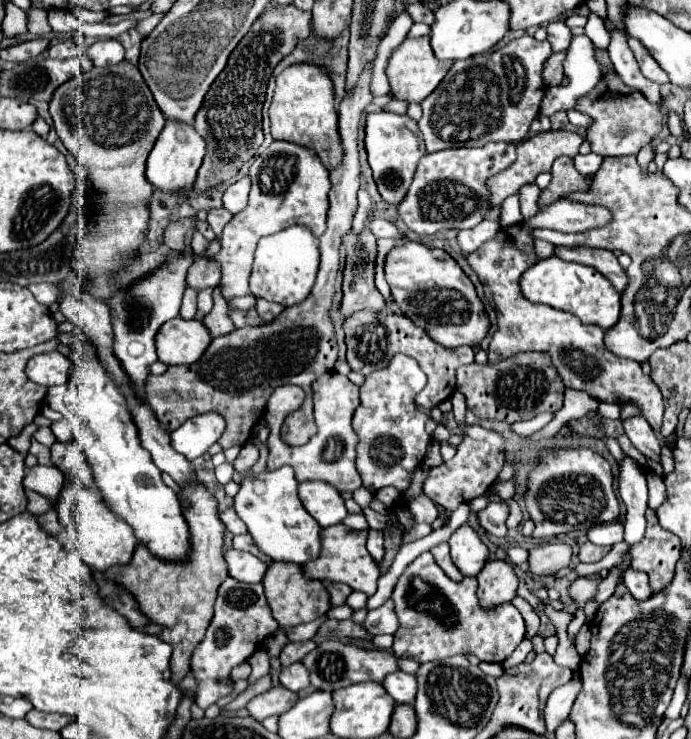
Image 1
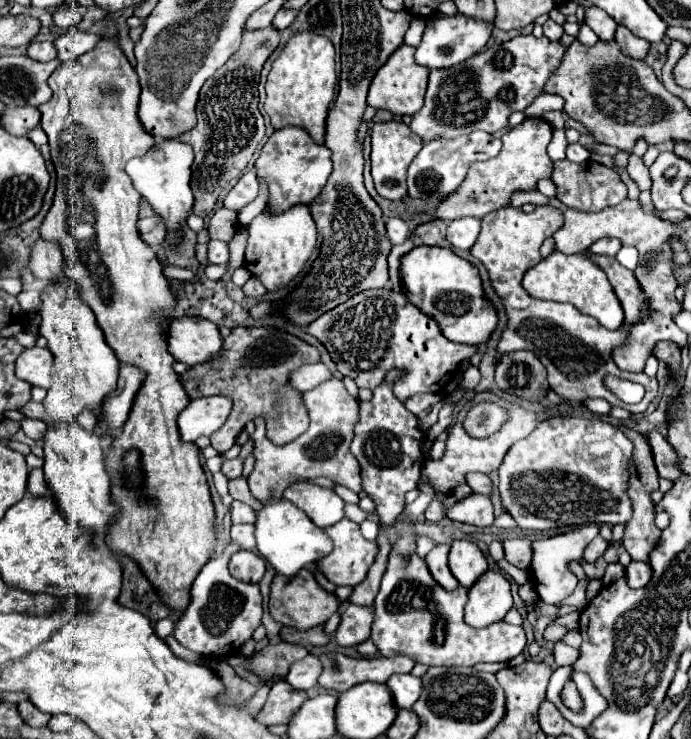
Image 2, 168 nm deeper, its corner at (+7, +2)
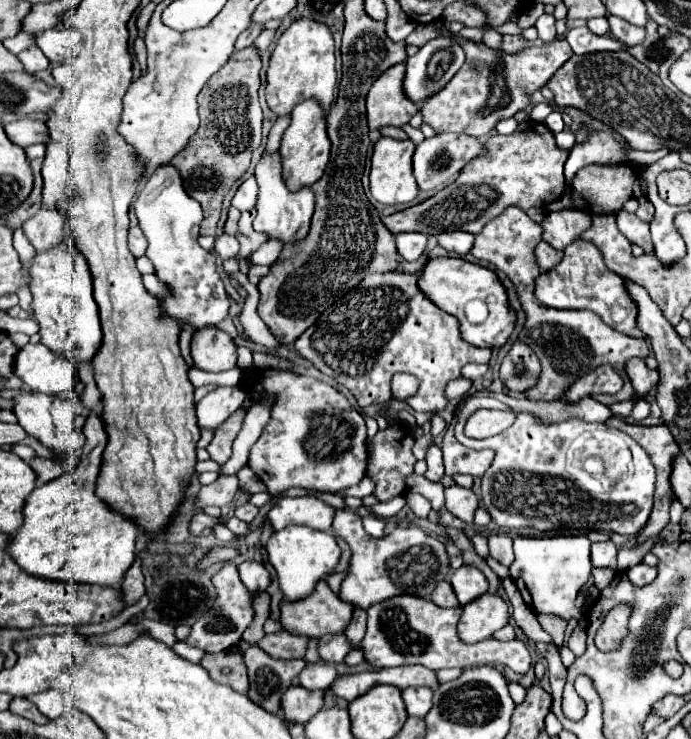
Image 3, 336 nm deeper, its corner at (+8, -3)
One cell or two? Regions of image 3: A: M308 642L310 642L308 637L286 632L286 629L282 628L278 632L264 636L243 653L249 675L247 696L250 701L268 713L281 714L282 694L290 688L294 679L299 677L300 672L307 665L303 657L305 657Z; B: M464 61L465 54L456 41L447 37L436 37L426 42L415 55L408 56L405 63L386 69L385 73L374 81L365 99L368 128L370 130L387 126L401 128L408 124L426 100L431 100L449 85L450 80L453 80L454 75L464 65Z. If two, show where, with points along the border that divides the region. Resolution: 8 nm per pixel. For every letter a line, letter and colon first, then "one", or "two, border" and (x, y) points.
A: two, border (255, 645), (275, 658), (302, 658)
B: two, border (405, 63), (402, 91), (412, 103), (419, 107)

